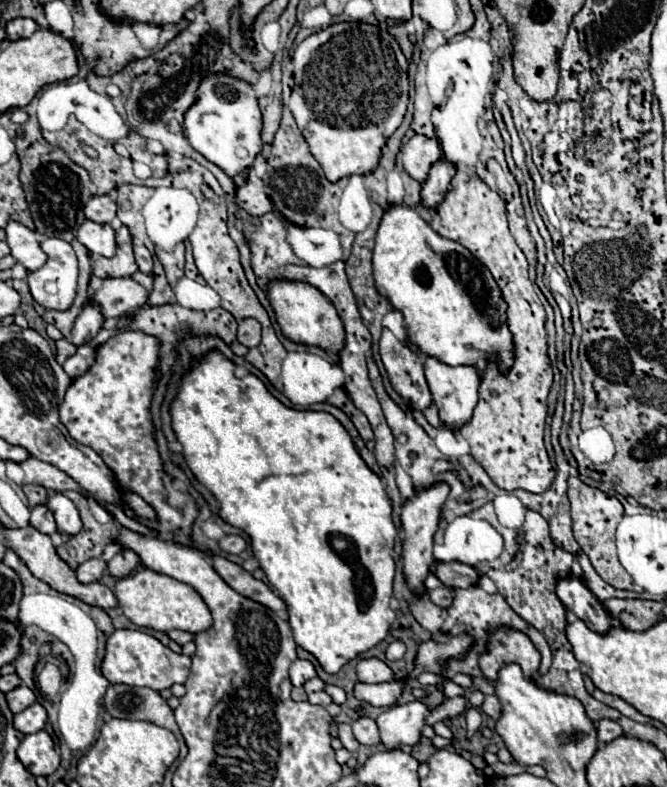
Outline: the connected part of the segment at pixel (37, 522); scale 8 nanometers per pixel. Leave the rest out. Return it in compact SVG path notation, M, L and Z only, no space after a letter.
M39 504L35 508L31 508L31 526L41 530L43 534L55 534L55 520L53 520L53 514L49 512L47 506Z

